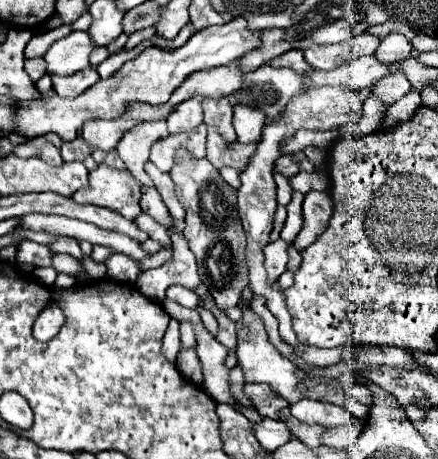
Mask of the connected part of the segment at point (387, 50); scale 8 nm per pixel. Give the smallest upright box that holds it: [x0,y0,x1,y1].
[375,33,413,63]

